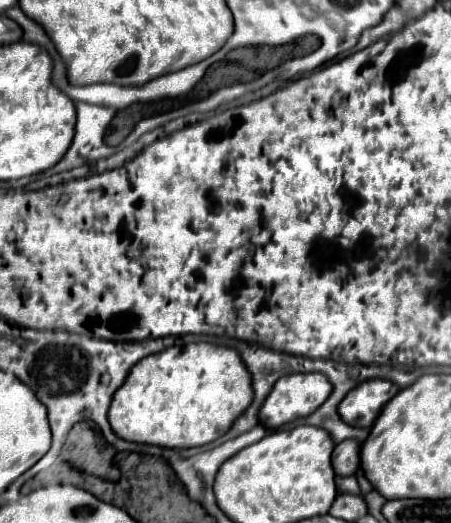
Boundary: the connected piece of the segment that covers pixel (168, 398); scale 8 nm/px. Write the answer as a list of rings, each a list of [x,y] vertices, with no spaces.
[[[194,342],[172,346],[140,360],[112,398],[108,418],[122,440],[164,448],[192,448],[224,436],[252,400],[252,374],[238,352],[228,346]]]

